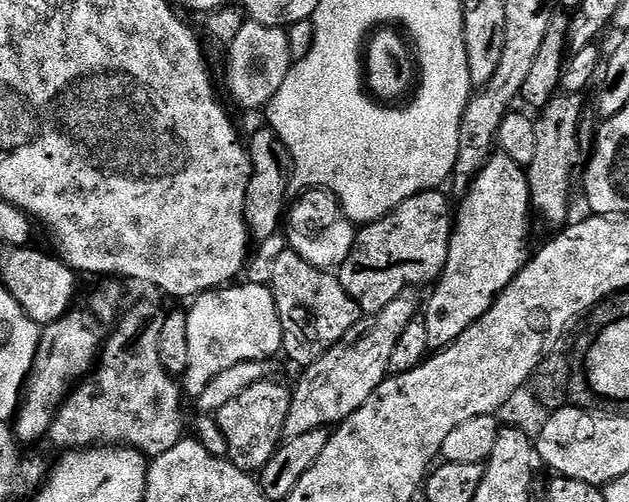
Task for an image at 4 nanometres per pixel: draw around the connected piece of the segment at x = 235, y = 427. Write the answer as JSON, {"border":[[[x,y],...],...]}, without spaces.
{"border":[[[274,381],[252,384],[252,388],[240,392],[236,400],[228,400],[228,404],[224,404],[224,408],[217,412],[218,427],[220,432],[224,432],[224,440],[228,440],[226,458],[235,471],[262,471],[284,441],[291,391]]]}

